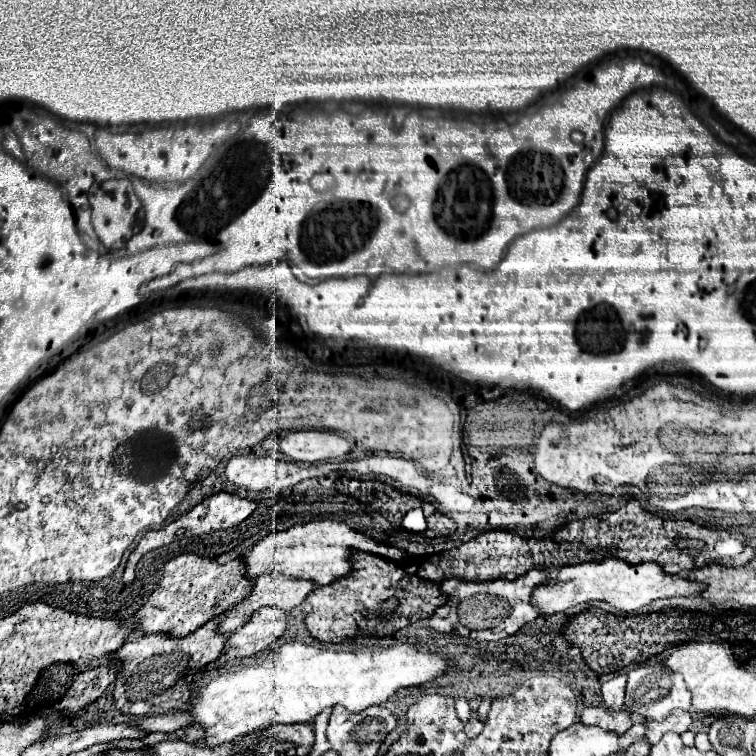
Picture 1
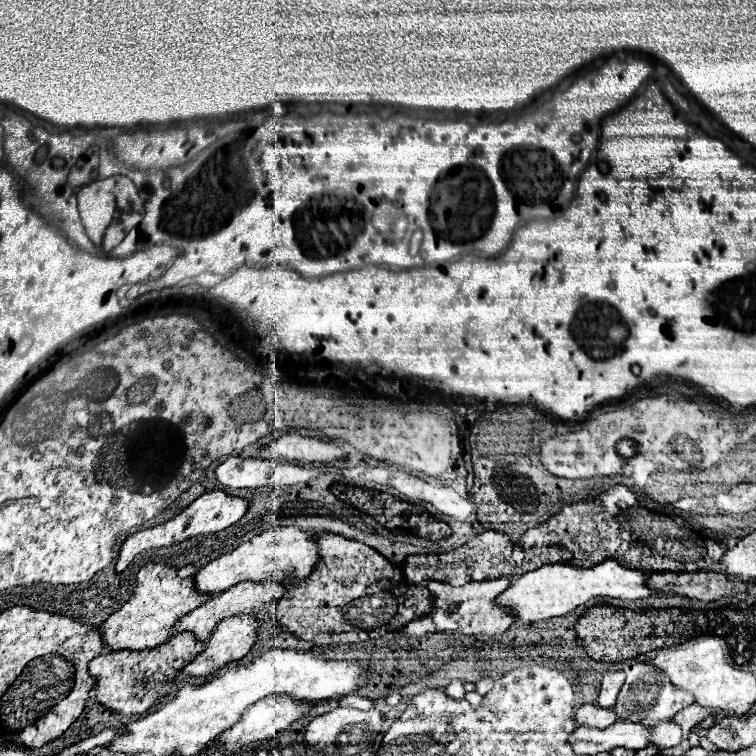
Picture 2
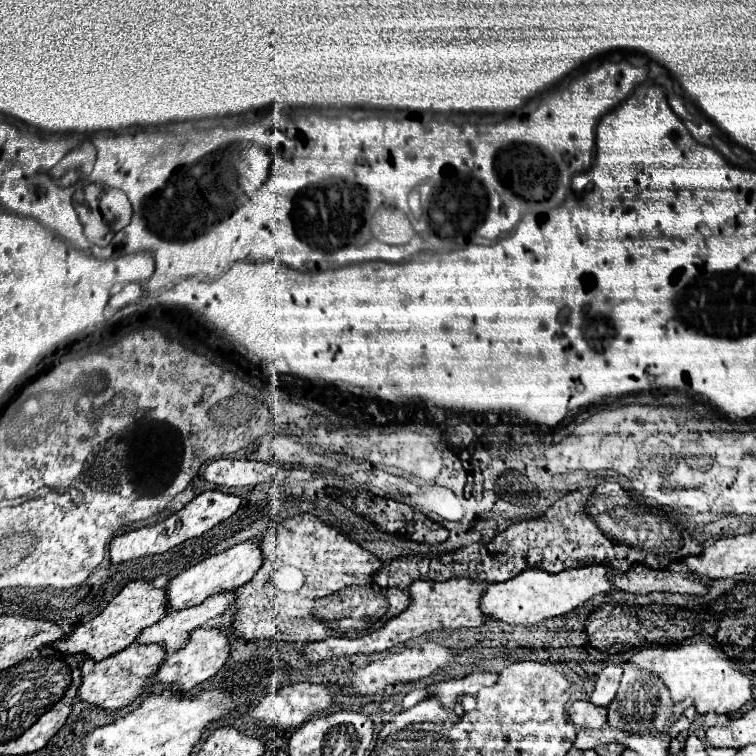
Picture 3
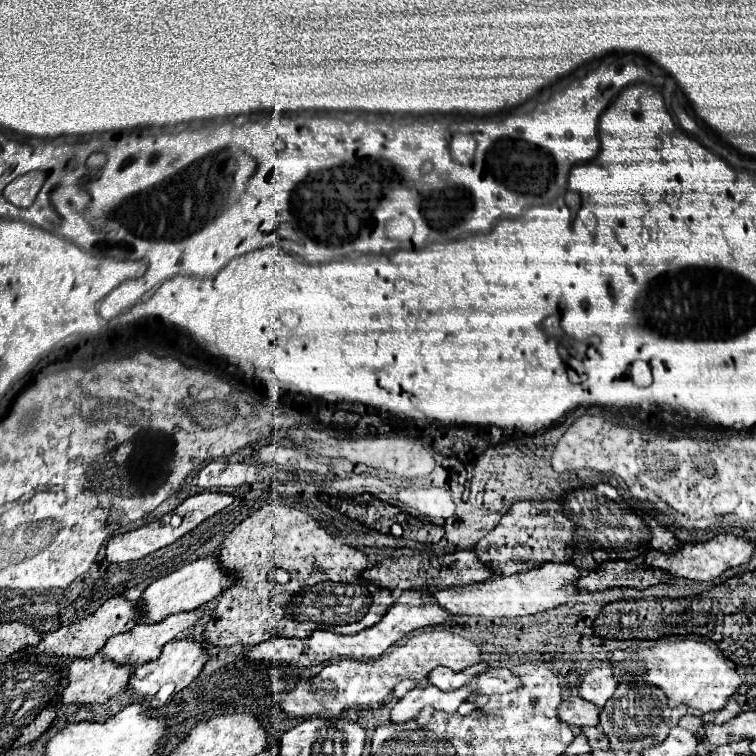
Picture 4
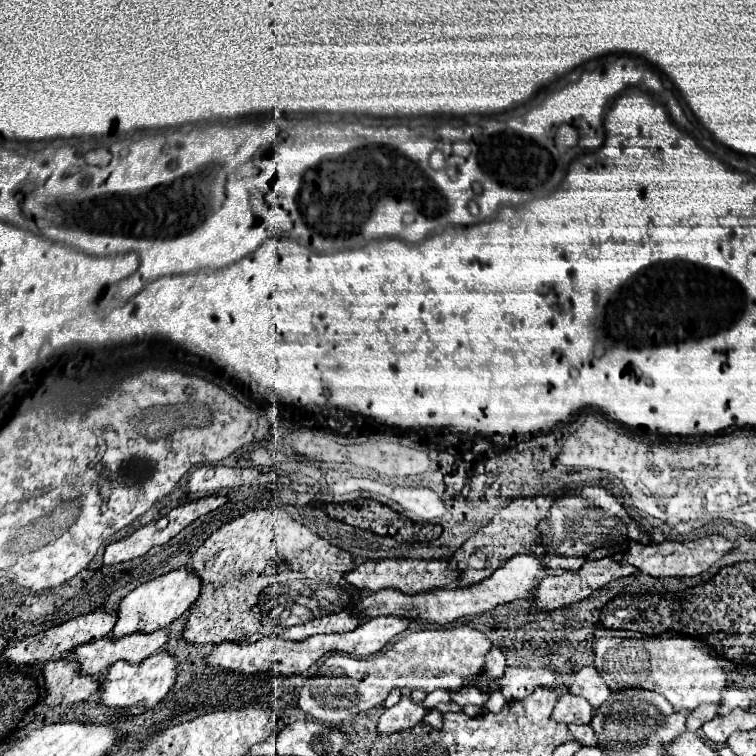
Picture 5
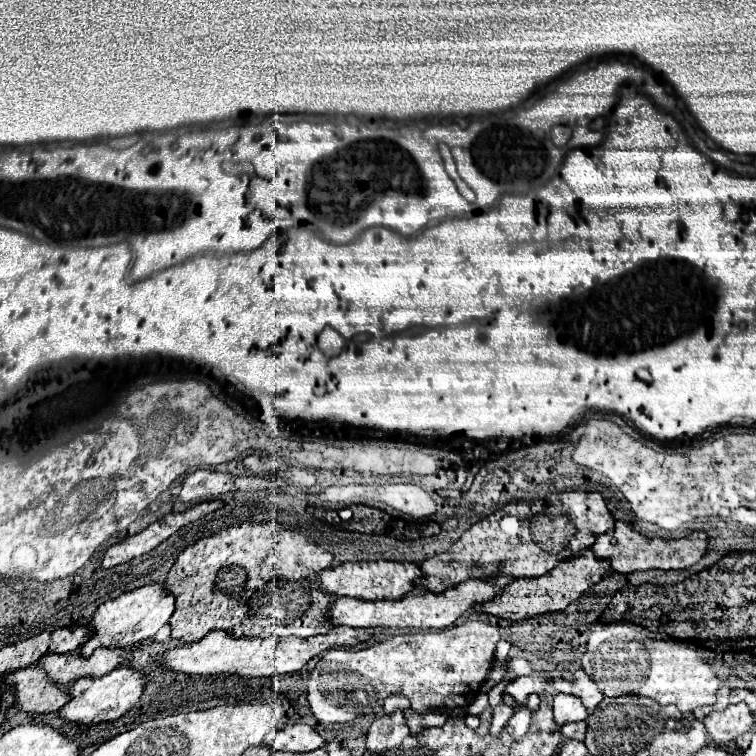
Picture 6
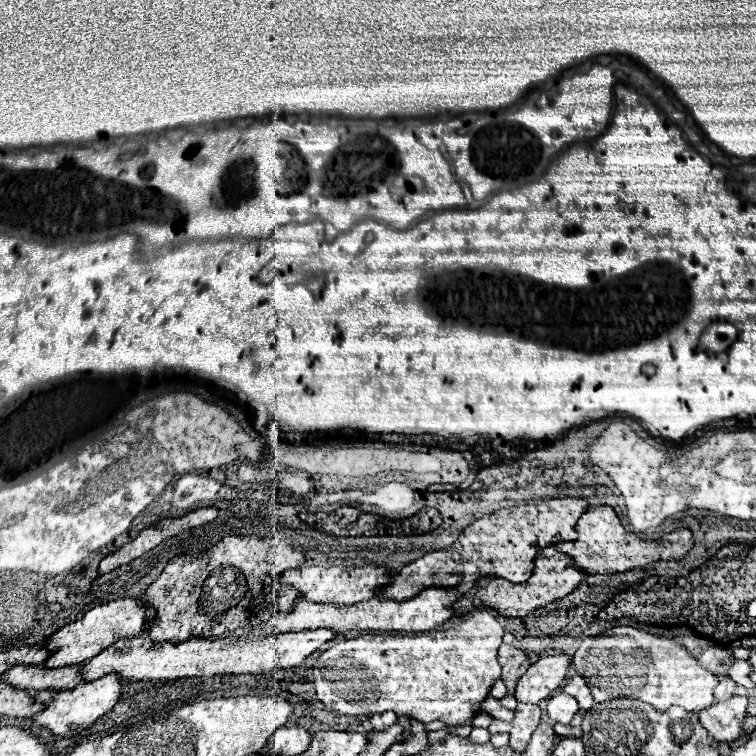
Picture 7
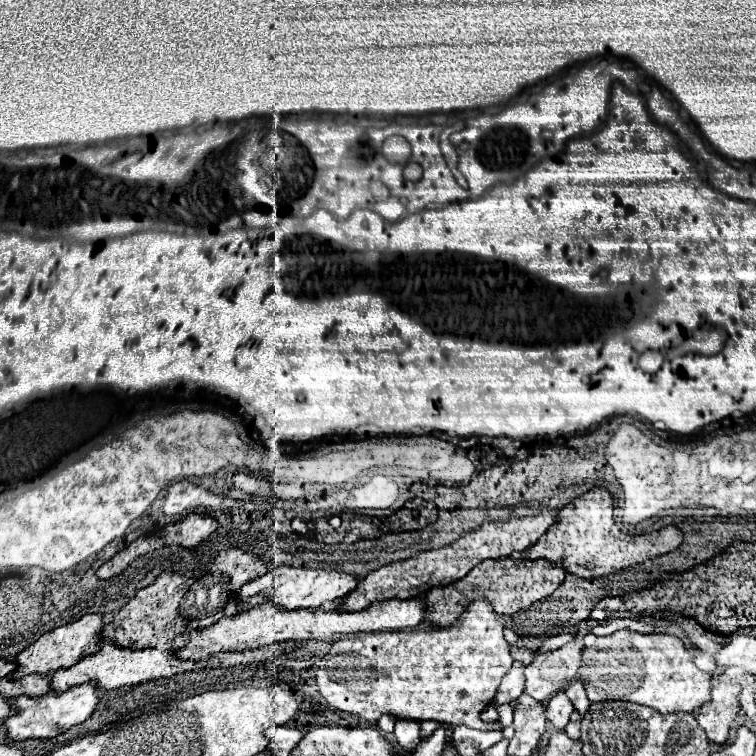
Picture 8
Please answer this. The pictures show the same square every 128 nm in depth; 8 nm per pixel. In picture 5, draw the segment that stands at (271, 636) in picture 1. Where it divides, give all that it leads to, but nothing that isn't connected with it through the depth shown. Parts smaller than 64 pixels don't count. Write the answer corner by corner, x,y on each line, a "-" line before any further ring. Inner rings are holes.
166,652
152,654
140,664
128,664
124,660
112,664
106,674
98,676
98,704
108,708
124,710
126,714
140,714
152,706
156,706
158,700
162,700
176,678
176,660
174,656

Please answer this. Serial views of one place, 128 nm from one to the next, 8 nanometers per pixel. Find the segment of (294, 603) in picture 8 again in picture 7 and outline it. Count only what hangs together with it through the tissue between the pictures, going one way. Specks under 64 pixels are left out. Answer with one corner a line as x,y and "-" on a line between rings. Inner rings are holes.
300,566
294,570
286,570
280,576
282,586
292,586
300,592
300,600
308,600
314,604
358,604
376,596
376,590
382,588
390,580
390,570
368,566
368,568
324,568
324,566

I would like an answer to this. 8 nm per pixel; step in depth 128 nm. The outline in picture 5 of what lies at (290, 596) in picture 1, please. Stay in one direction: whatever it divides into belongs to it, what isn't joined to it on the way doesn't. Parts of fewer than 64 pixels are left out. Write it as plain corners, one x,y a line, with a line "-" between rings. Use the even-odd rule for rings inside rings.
168,628
156,630
152,634
132,634
120,640
112,638
102,638
92,644
82,644
74,648
68,656
68,660
74,660
80,664
80,674
100,674
104,668
118,660
126,660
130,664
140,664
144,658
148,658
152,652
158,652
166,638
168,638

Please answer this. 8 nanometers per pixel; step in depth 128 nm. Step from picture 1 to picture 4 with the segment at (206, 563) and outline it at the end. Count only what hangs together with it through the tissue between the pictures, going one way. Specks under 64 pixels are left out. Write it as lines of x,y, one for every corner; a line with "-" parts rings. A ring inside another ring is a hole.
114,596
110,600
106,600
94,614
90,614
84,620
78,620
74,624
62,626
54,632
48,632
42,636
40,644
36,646
36,654
48,654
48,656
70,656
70,658
90,658
94,656
110,636
120,634
120,632
128,632
130,628
134,628
134,624
138,622
138,614
134,610
136,602
126,600
124,596

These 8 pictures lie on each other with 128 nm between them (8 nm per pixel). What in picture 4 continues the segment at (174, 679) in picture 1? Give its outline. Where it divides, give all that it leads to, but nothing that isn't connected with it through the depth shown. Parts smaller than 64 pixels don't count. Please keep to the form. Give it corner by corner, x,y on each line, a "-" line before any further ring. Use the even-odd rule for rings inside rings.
92,656
88,660
74,658
68,662
66,674
68,686
60,698
64,704
102,704
126,688
132,668
108,664
100,656

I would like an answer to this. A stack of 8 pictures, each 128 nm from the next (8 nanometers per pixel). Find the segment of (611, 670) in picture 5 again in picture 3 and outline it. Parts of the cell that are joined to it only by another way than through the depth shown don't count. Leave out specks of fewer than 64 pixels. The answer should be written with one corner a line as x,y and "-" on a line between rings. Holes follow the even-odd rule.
700,635
688,644
678,646
650,646
636,652
626,664
648,670
662,678
666,688
672,694
674,702
682,702
684,698
692,698
694,706
700,714
716,712
716,714
732,714
740,710
752,698
752,680
746,672
734,668
728,654
720,648
720,644
708,644

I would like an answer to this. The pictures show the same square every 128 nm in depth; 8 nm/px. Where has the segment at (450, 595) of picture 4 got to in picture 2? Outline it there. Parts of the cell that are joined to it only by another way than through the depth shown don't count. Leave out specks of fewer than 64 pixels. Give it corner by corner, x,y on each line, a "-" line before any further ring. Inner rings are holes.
604,560
602,564
596,564
594,568
574,568
568,564
548,564
538,570
526,572
510,584
498,598
496,604
508,608
516,620
532,624
540,622
552,616
564,616
578,608
580,604
586,604
592,598
598,596
612,596
622,600
638,600
650,596
652,590
646,588
646,574
640,570
622,568
616,560

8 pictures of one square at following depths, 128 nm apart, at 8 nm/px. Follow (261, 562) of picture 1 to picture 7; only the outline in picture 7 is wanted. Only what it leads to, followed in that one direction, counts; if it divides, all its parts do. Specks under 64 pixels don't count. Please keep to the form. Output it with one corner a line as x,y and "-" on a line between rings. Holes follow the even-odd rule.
124,598
124,600
116,600
112,604
100,604
92,610
88,610
82,620
76,620
72,624
66,624
64,628
60,628
58,632
54,632
44,646
50,650
50,656
46,658
46,662
42,664
44,668
62,668
62,666
76,666
82,664
86,660
90,660
92,656
96,656
98,652
102,652
104,648
112,646
114,642
118,642
120,638
132,638
132,636
140,636
144,632
144,620
154,616
154,610
146,608
140,600
134,598

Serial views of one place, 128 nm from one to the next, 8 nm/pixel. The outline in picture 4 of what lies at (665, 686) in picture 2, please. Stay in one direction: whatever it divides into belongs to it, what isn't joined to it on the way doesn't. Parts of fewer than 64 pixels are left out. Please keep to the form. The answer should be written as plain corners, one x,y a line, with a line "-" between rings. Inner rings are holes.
620,682
614,696
604,704
600,712
600,728
610,740
612,750
626,752
642,752
656,742
666,740
670,728
678,724
678,720
688,712
688,706
668,706
668,700
660,688
646,682

